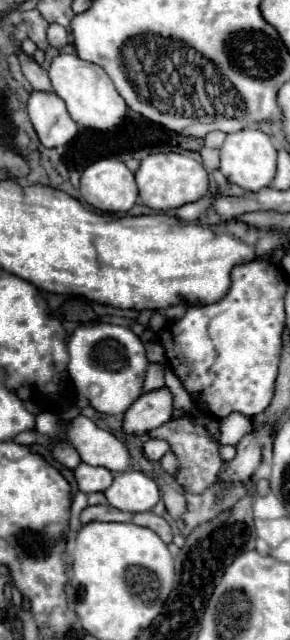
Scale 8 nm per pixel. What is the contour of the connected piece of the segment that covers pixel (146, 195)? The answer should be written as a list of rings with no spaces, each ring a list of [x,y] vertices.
[[[150,154],[140,162],[136,172],[140,200],[152,210],[174,210],[188,202],[200,200],[208,192],[208,174],[200,162],[186,154]]]

